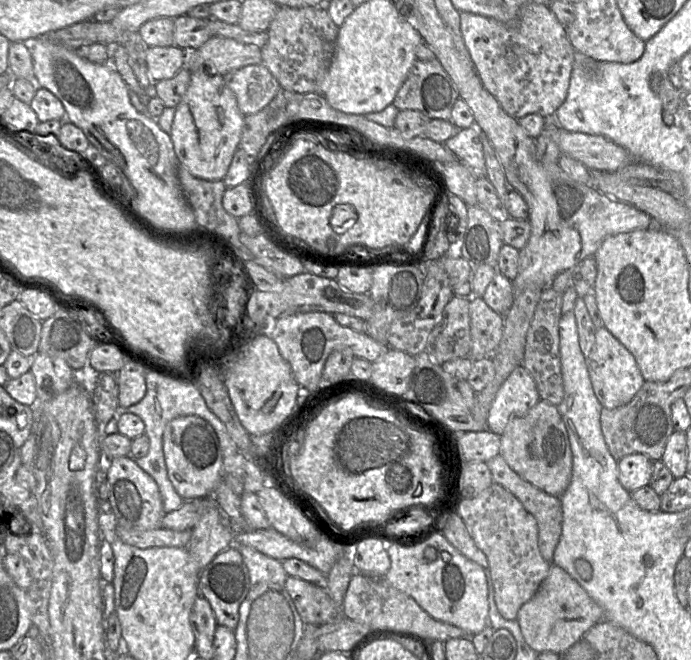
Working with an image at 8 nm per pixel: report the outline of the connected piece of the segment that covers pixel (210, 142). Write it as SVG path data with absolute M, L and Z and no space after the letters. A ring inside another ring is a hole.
M205 70L191 72L189 86L176 107L169 134L179 165L196 178L223 180L239 148L244 116L223 76L211 75Z

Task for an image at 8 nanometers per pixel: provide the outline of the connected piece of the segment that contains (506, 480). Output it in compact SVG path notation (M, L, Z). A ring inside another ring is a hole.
M501 455L491 458L486 464L491 472L493 483L500 484L512 493L523 507L535 518L537 523L538 549L541 556L547 562L552 563L554 551L562 532L563 515L560 498L549 495L525 481L509 467Z

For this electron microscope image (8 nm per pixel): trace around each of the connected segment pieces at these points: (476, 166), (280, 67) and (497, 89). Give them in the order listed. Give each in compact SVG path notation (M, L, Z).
M475 122L470 128L458 130L454 137L444 143L478 177L486 176L481 133Z
M325 5L290 8L279 6L266 30L267 42L260 48L261 63L276 78L285 92L322 94L326 88L326 74L335 52L339 32Z
M531 1L525 4L516 19L509 23L460 12L460 29L483 86L498 100L510 117L519 120L528 114L539 114L546 119L555 118L556 110L567 96L575 49L568 39L566 28L557 20L550 7Z

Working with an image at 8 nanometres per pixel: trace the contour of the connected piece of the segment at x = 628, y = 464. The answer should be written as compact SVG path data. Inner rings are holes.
M642 453L622 457L617 463L618 480L628 492L650 484L653 461Z

